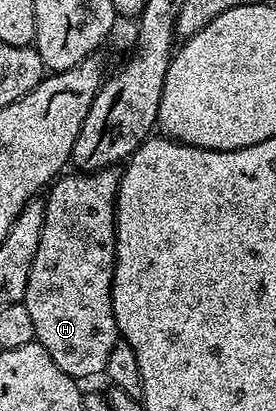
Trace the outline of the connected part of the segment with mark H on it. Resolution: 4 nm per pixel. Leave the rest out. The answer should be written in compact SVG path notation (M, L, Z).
M114 168L98 169L95 173L71 171L50 186L45 197L45 227L41 229L41 243L37 243L37 255L33 255L29 283L21 302L33 319L35 340L53 355L53 363L57 363L61 371L76 379L102 374L113 343L120 340L111 302L115 274L115 200L120 178L115 172Z

